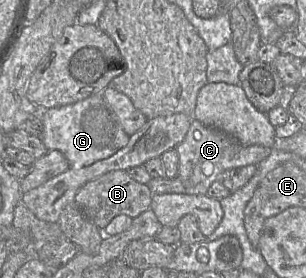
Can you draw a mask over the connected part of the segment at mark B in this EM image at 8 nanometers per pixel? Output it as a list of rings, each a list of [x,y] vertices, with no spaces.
[[[115,170],[84,184],[76,193],[75,203],[85,217],[103,231],[118,215],[127,215],[133,219],[148,210],[152,195],[147,184],[135,181],[125,170]]]

